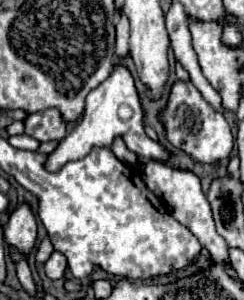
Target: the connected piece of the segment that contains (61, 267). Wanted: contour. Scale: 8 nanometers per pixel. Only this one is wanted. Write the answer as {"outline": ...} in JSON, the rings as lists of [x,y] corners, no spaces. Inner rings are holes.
{"outline":[[[54,251],[54,253],[50,255],[50,259],[44,263],[46,275],[48,275],[50,279],[62,279],[66,267],[68,267],[68,261],[66,261],[64,253],[60,253],[60,251]]]}

